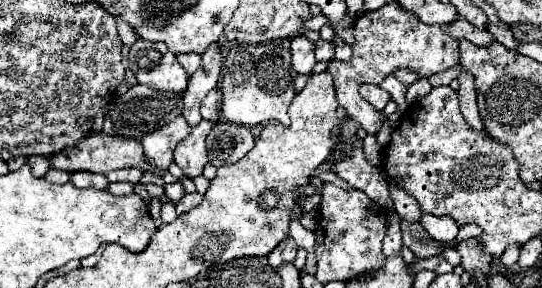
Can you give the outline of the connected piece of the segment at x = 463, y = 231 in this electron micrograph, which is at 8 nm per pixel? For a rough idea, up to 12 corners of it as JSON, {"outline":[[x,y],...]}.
{"outline":[[468,223],[468,227],[460,227],[458,237],[452,243],[456,245],[462,239],[478,237],[482,235],[480,227],[474,227],[474,223]]}

